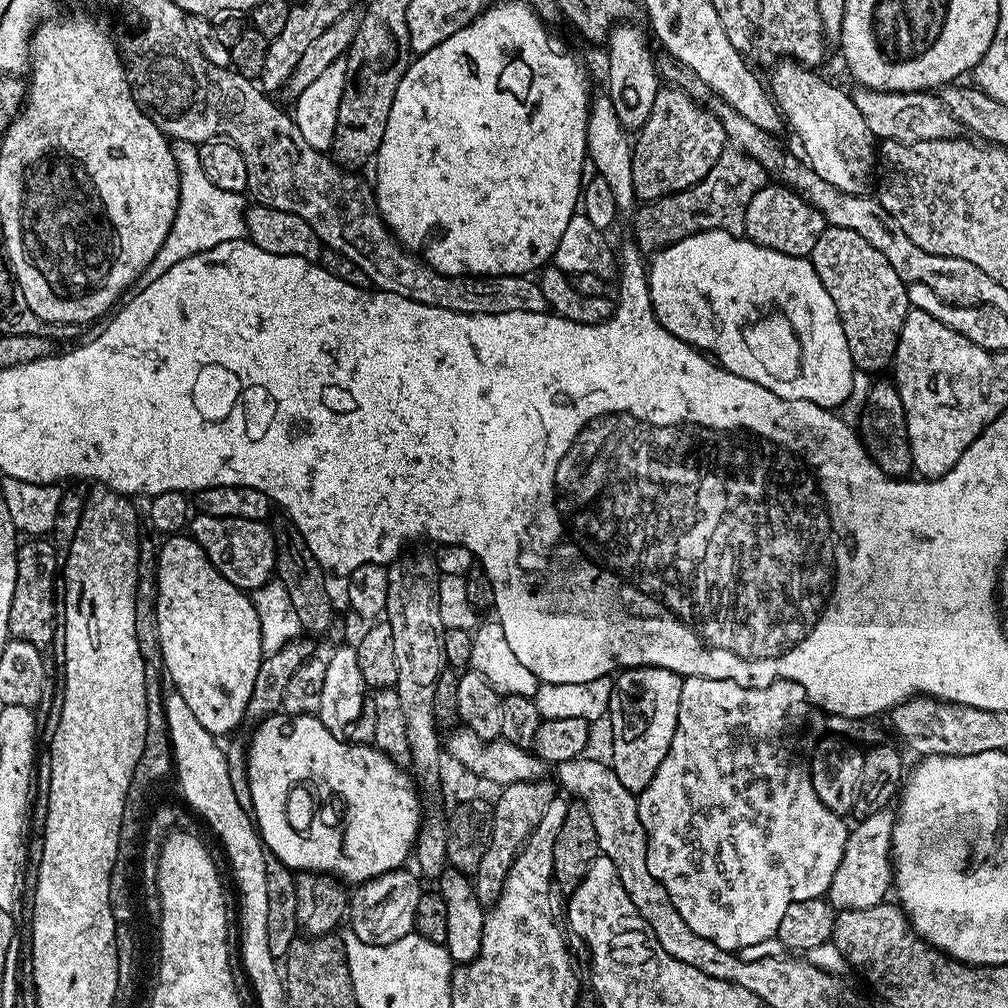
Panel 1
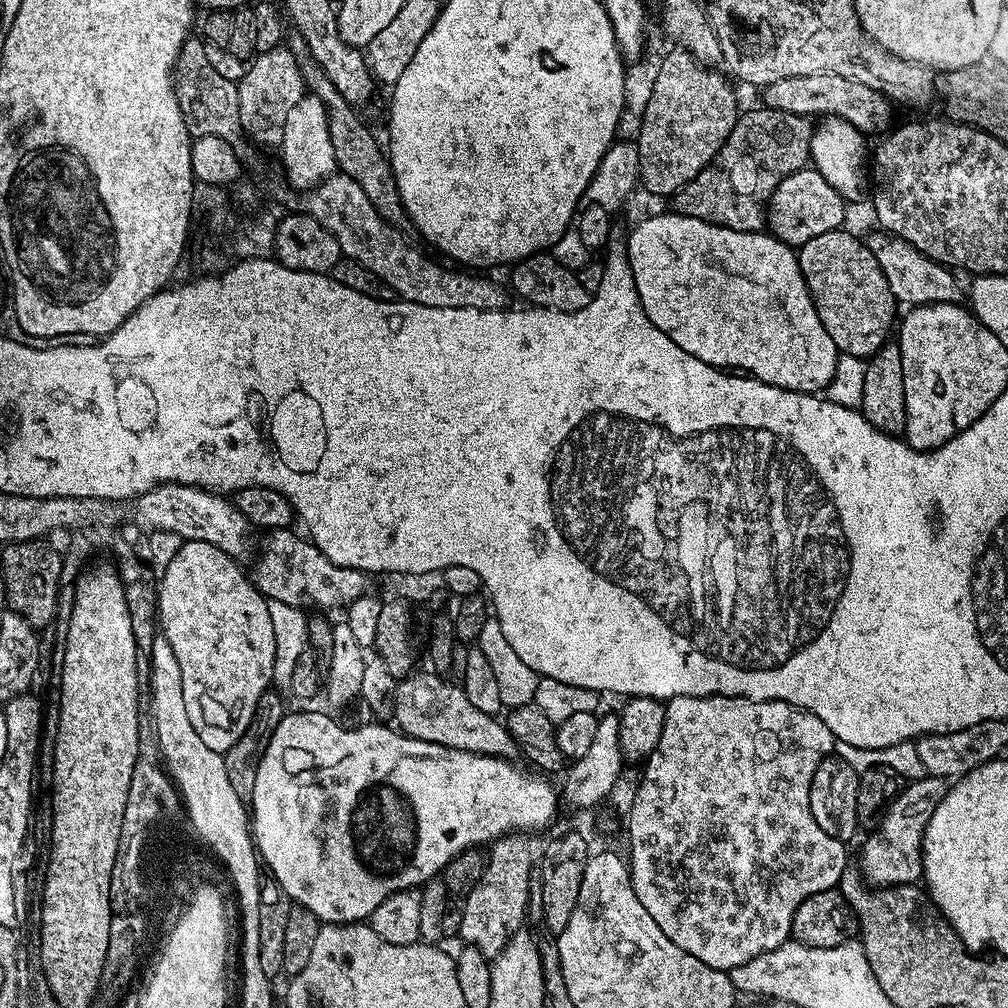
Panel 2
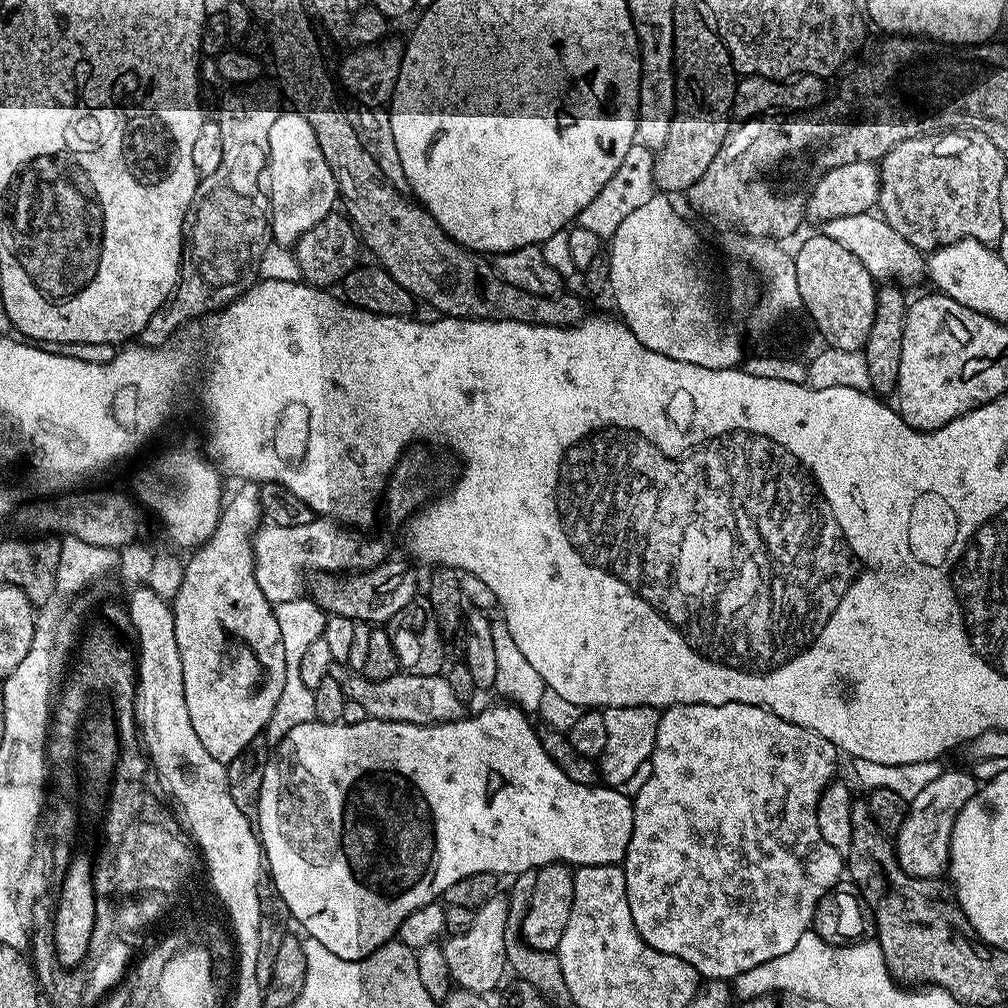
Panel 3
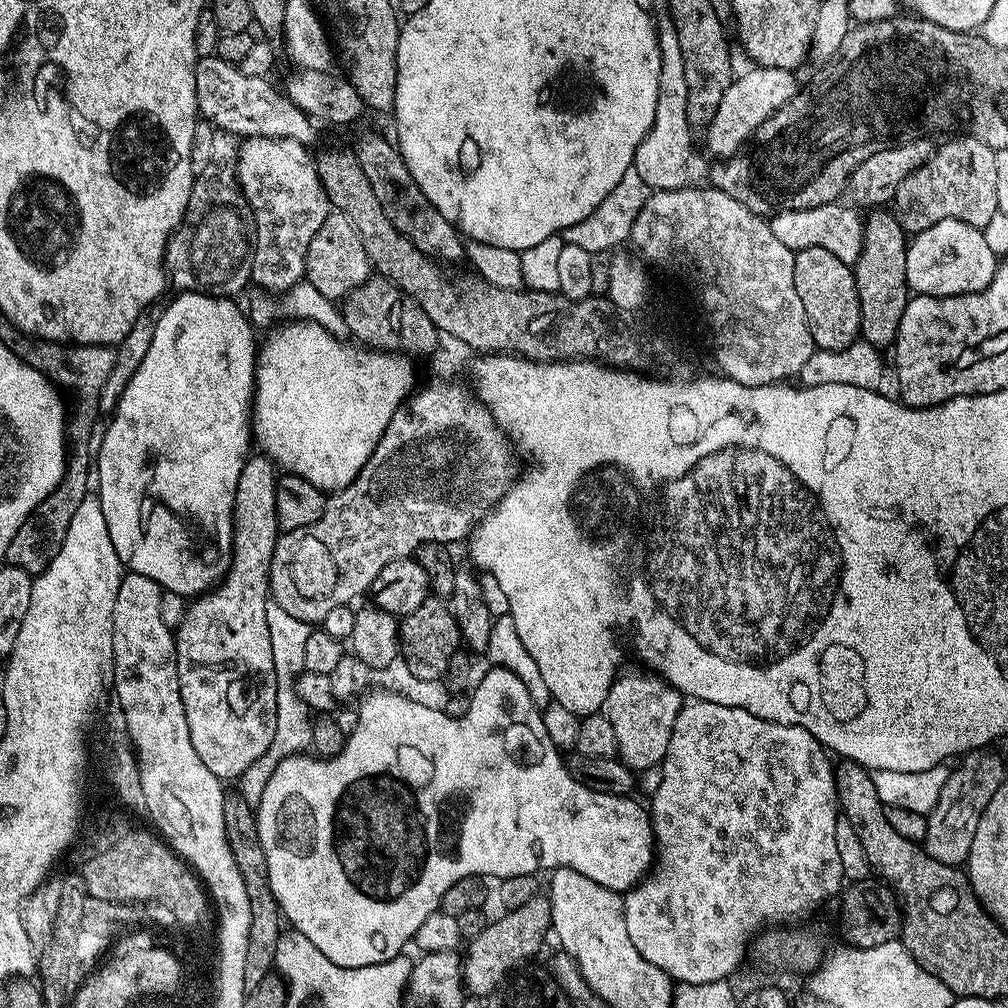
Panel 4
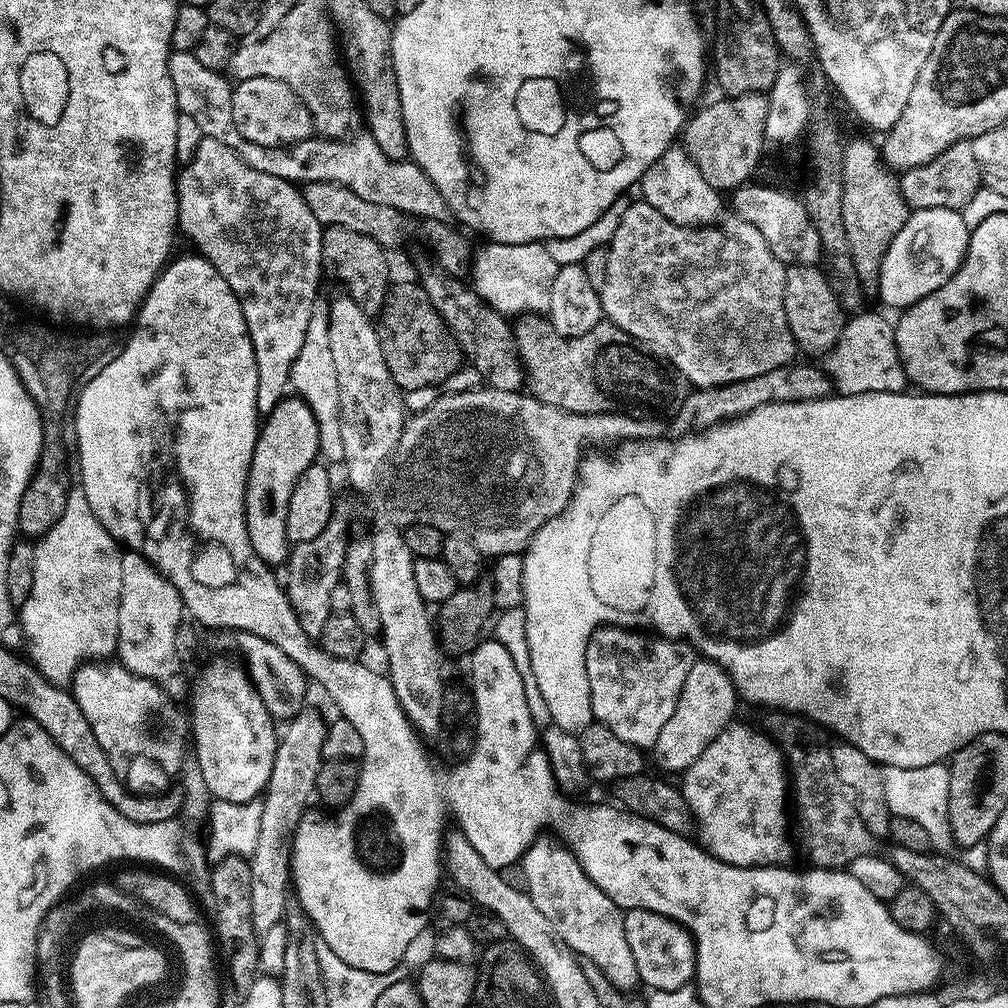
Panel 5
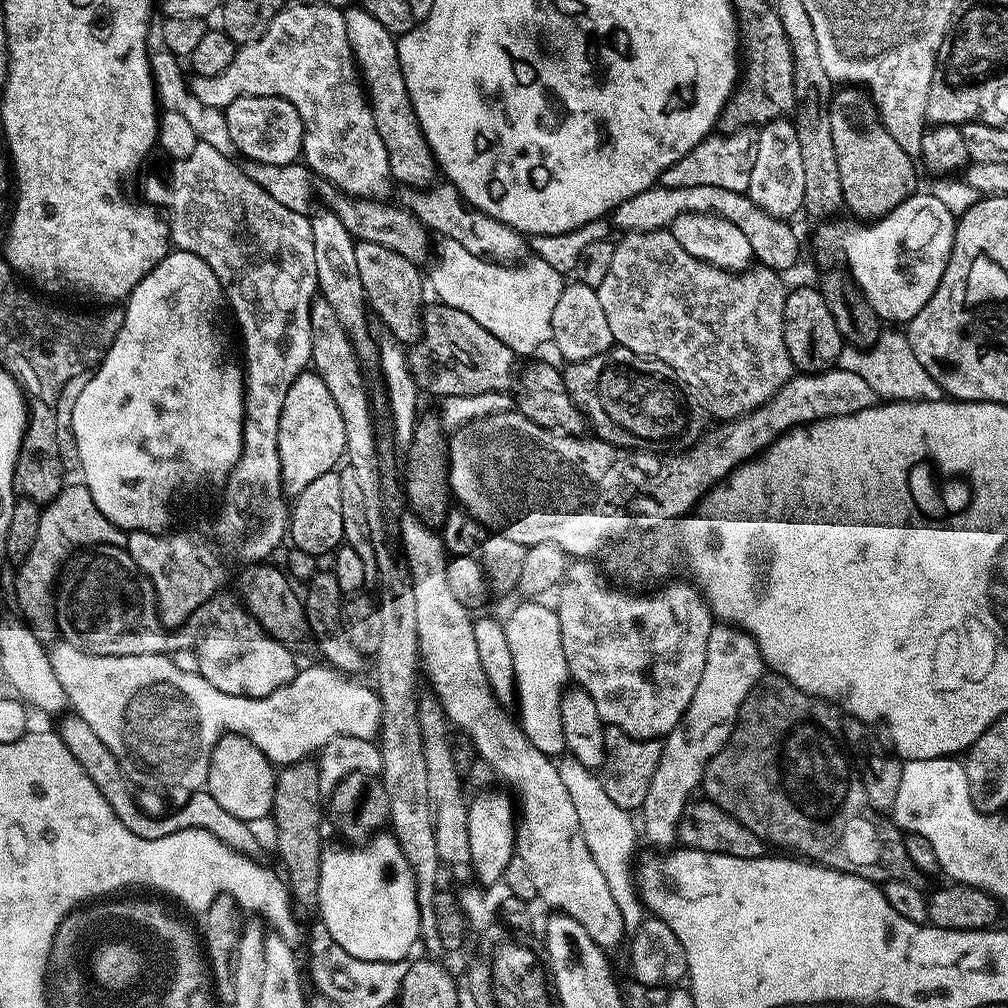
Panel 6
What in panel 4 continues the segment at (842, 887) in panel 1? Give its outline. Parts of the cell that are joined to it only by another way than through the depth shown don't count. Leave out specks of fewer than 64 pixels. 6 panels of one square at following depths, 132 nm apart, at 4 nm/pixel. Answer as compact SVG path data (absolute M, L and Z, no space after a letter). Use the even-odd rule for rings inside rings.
M992 750L967 753L957 764L960 765L951 769L948 781L942 786L937 804L926 816L928 833L922 847L930 854L930 858L943 864L960 866L967 861L970 846L974 846L974 830L978 830L978 818L982 818L986 806L990 806L990 798L994 798L998 786L1006 783L1006 776L1003 758L995 756Z

